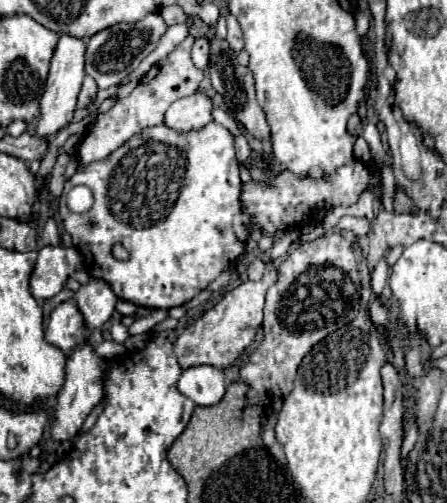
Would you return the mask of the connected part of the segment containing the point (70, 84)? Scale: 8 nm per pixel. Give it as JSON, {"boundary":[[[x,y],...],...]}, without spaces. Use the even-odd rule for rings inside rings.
{"boundary":[[[60,34],[54,56],[50,60],[50,74],[46,80],[46,90],[40,100],[40,118],[36,126],[38,136],[56,134],[60,128],[72,122],[72,112],[76,108],[76,98],[78,98],[78,92],[84,80],[84,52],[86,52],[86,40]]]}

